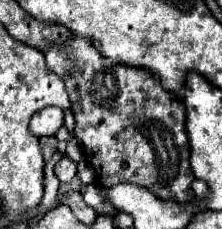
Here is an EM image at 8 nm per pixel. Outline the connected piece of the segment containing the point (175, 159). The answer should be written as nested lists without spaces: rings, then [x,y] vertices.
[[[71,34],[67,42],[47,46],[43,50],[47,68],[63,78],[65,88],[71,98],[71,110],[75,116],[75,136],[85,148],[85,158],[91,162],[97,182],[105,188],[129,182],[137,186],[145,186],[161,200],[177,200],[189,202],[195,200],[191,184],[195,180],[193,170],[189,166],[189,142],[185,134],[185,108],[181,100],[165,90],[159,80],[145,68],[131,68],[125,64],[117,64],[107,56],[101,56],[97,48],[83,36]]]

